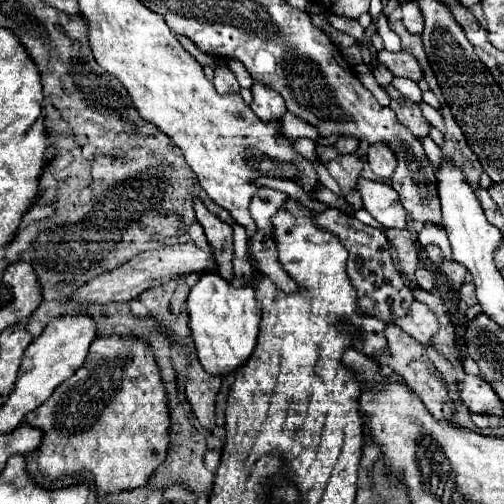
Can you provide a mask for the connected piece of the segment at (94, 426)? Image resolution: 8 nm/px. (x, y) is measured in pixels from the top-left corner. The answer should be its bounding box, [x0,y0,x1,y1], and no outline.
[23,336,169,498]

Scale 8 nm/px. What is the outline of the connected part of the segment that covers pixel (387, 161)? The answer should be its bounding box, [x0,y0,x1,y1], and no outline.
[367,144,397,178]

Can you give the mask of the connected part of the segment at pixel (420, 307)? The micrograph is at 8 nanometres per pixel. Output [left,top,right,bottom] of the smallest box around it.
[397,302,439,344]

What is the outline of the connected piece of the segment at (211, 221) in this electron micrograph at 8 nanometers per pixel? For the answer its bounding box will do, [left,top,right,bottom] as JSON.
[193,198,233,280]

